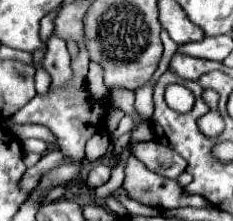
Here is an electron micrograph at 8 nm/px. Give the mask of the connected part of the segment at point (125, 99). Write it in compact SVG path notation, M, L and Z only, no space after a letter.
M115 88L111 91L110 101L119 109L123 110L126 115L130 115L134 119L136 127L144 122L143 118L135 111L134 108L134 91L125 88Z

